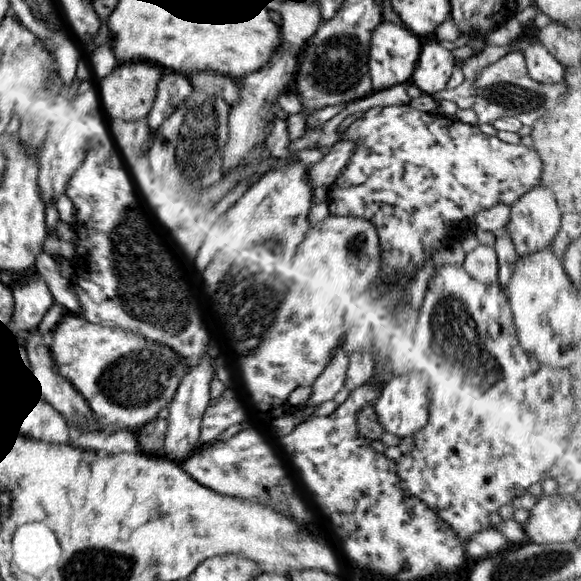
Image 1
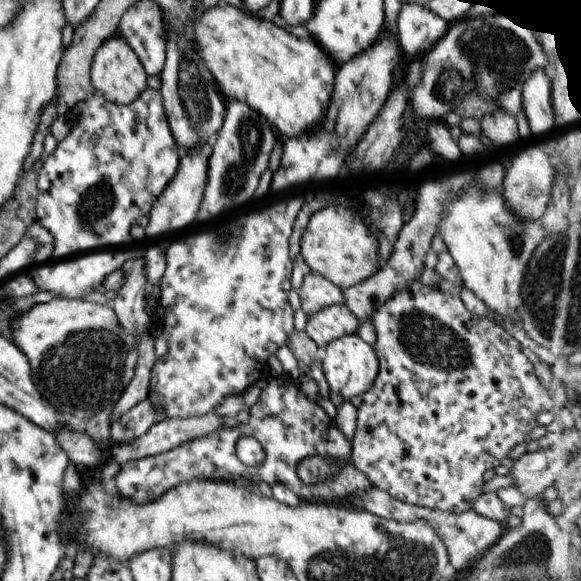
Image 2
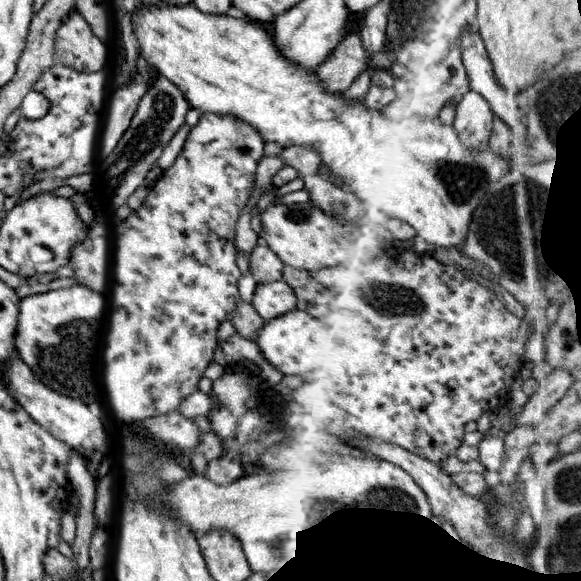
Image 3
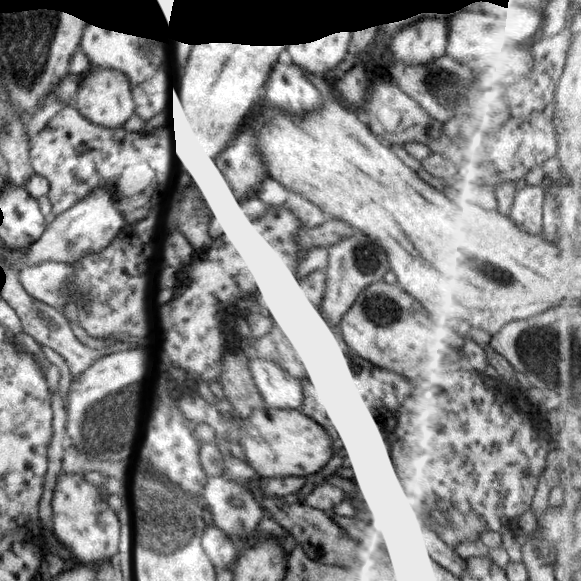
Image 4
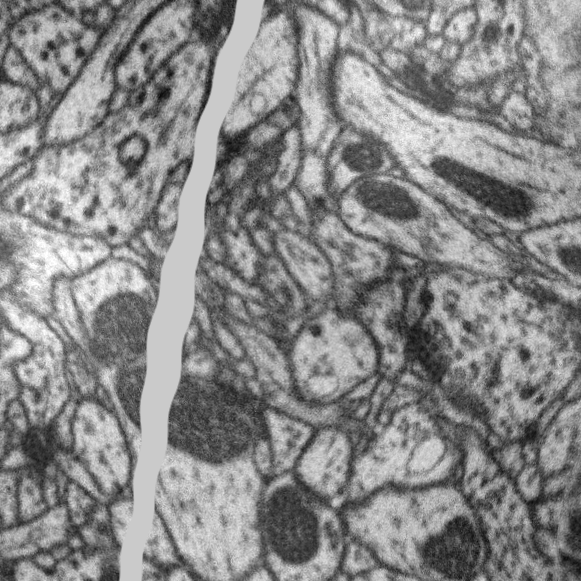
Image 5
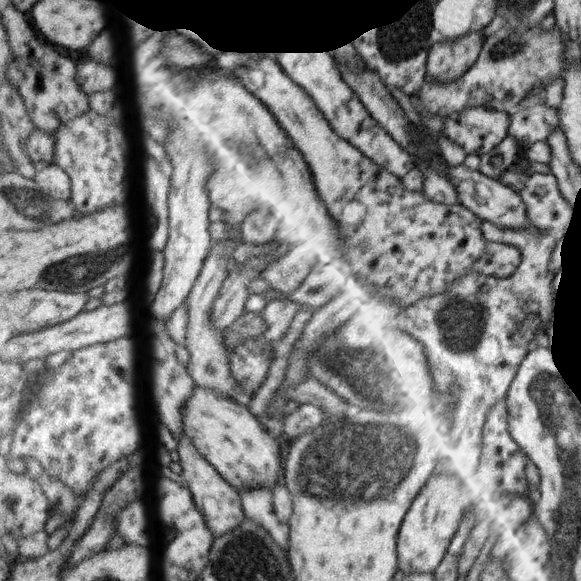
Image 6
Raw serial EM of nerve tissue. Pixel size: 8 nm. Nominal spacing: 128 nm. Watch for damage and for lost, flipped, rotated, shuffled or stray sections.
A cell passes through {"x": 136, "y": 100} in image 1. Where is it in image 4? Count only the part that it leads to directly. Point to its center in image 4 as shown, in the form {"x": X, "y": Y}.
{"x": 103, "y": 95}

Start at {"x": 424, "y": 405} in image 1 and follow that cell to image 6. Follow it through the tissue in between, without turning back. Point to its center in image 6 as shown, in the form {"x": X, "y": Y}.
{"x": 225, "y": 433}

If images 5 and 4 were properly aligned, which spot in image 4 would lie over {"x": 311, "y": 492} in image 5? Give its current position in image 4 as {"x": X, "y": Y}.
{"x": 259, "y": 580}

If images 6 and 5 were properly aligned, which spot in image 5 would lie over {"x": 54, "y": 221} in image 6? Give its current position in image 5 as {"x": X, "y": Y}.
{"x": 523, "y": 144}

